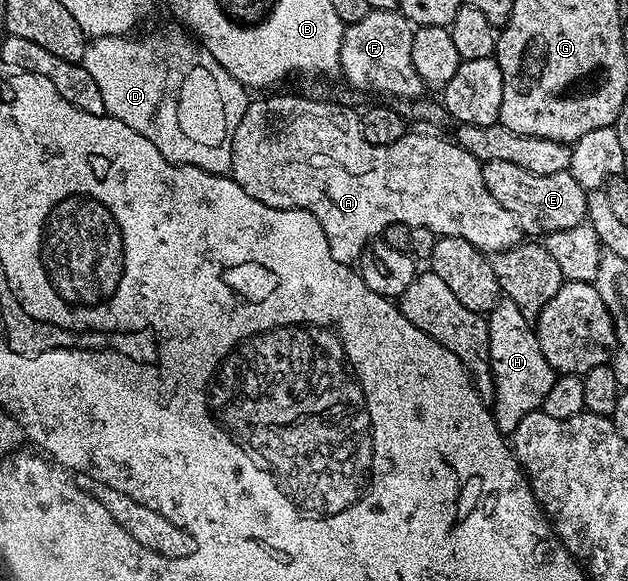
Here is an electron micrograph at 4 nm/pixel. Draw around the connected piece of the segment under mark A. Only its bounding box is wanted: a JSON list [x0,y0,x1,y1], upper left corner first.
[230,96,522,266]

